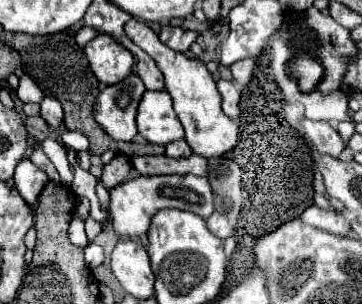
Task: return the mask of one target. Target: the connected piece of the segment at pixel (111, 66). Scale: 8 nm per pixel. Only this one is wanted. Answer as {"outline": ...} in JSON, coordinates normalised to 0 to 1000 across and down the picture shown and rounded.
{"outline":[[[271,112],[243,138],[232,151],[232,178],[260,250],[293,283],[326,276],[365,243],[370,184],[337,145],[315,138],[315,125],[293,125],[293,112]]]}

